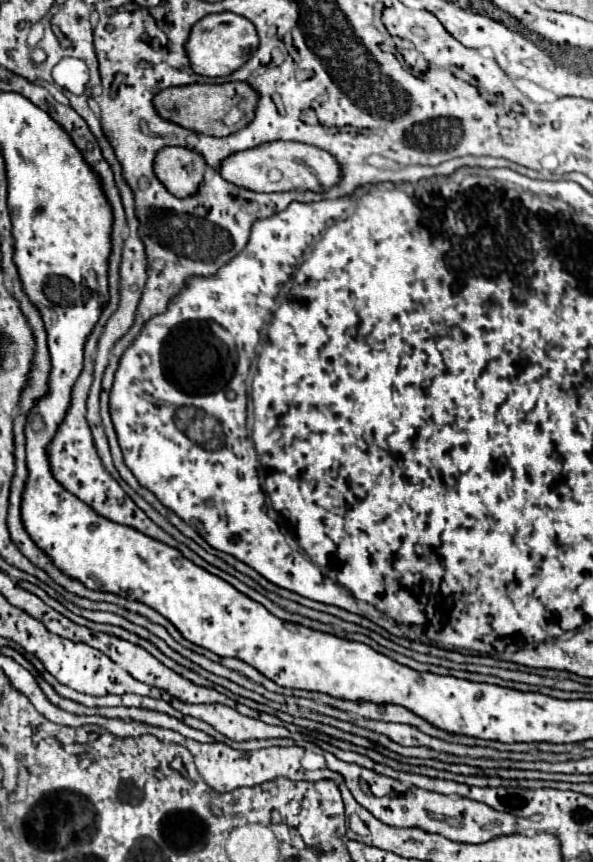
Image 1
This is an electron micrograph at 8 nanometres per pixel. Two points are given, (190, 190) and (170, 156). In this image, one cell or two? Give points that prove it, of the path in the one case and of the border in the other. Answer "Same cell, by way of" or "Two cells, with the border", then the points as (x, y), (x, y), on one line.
Same cell, by way of (176, 173)

